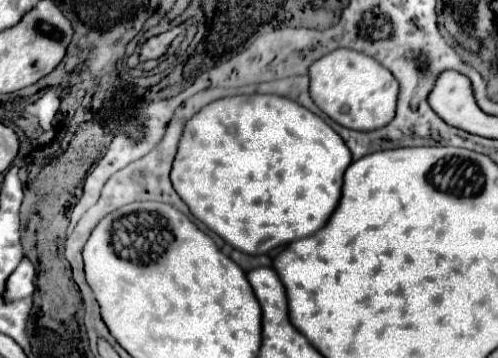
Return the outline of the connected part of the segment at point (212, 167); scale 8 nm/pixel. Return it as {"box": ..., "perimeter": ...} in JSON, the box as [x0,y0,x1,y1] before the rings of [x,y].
{"box":[170,93,352,255],"perimeter":[[[254,93],[254,95],[234,95],[234,97],[224,97],[218,101],[208,103],[206,107],[202,107],[184,127],[184,133],[180,137],[180,145],[178,145],[178,153],[176,159],[172,163],[172,171],[170,171],[170,179],[172,185],[176,189],[176,193],[180,195],[180,199],[190,207],[192,215],[196,219],[200,219],[208,229],[212,229],[216,235],[220,235],[228,245],[232,245],[234,249],[248,253],[248,255],[264,255],[276,247],[282,247],[294,239],[306,237],[310,233],[316,233],[320,227],[324,227],[324,223],[328,221],[328,217],[332,215],[332,211],[336,209],[338,201],[340,201],[340,189],[342,189],[342,177],[344,171],[348,169],[348,165],[352,163],[350,157],[350,149],[346,149],[342,137],[318,115],[314,115],[312,111],[308,111],[306,107],[302,107],[300,103],[288,99],[288,97],[280,97],[280,95],[262,95],[262,93]]]}

